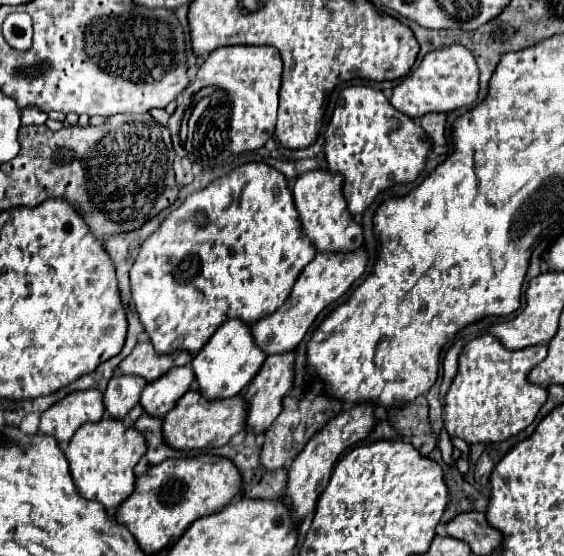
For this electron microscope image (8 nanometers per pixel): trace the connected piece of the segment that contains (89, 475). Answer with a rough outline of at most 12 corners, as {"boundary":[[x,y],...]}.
{"boundary":[[102,418],[64,454],[80,496],[114,510],[134,490],[146,442]]}

